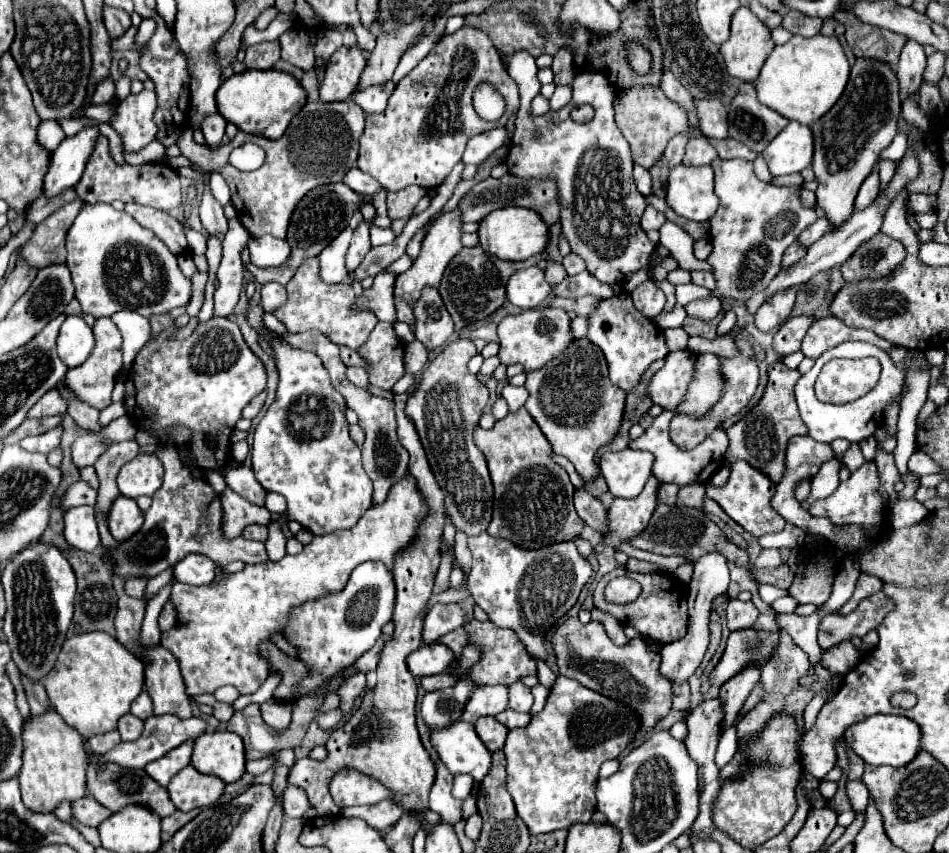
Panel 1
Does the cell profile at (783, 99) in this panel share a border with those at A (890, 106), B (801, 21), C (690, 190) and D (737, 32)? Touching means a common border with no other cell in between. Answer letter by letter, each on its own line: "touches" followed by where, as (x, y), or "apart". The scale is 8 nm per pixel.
A: touches (836, 100)
B: touches (804, 36)
C: apart
D: touches (763, 63)

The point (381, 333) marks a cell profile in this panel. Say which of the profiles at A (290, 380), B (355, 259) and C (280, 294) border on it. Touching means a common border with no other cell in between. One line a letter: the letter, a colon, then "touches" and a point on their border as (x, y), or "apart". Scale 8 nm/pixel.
A: apart
B: apart
C: apart

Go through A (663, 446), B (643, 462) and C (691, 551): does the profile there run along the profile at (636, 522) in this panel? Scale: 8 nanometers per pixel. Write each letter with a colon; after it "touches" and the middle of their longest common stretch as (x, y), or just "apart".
A: touches (657, 478)
B: touches (635, 495)
C: touches (645, 525)

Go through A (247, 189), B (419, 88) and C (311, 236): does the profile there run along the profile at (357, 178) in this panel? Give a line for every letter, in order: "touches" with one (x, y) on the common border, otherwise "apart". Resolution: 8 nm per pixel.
A: touches (348, 171)
B: touches (372, 177)
C: touches (351, 189)

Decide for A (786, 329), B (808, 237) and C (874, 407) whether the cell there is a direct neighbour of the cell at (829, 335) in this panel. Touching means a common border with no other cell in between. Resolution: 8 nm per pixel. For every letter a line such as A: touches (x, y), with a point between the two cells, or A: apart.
A: touches (806, 334)
B: apart
C: touches (852, 341)

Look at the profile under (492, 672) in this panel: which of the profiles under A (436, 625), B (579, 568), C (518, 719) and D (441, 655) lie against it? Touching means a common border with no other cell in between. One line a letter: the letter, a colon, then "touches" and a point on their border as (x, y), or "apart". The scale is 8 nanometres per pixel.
A: touches (451, 631)
B: touches (514, 631)
C: apart
D: touches (449, 650)

